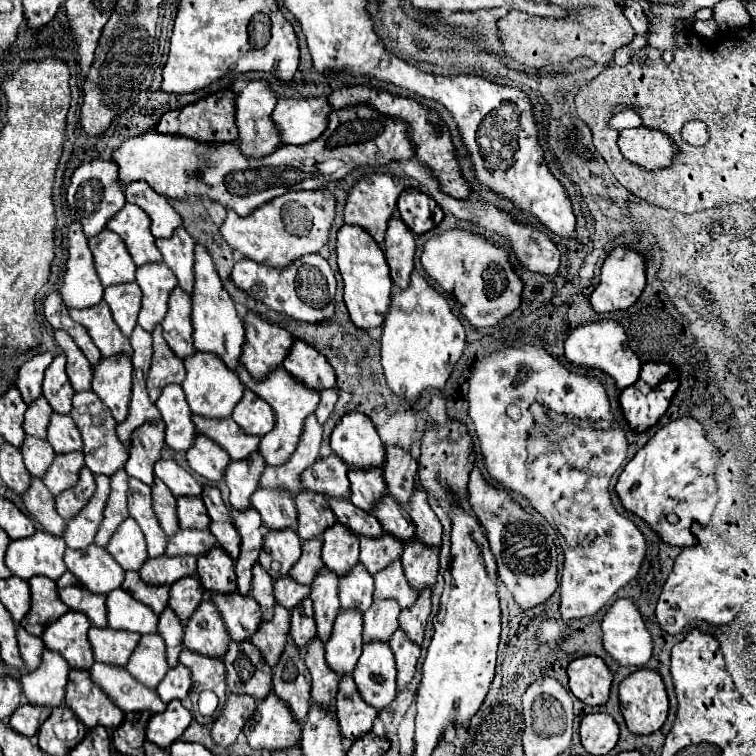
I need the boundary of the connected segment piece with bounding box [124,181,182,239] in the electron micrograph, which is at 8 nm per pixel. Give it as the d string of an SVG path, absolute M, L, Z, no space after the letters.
M144 181L128 183L128 187L124 189L124 195L126 195L126 201L130 201L130 203L138 205L142 211L146 211L146 215L152 221L152 225L150 225L152 235L156 239L168 239L178 227L182 227L182 219L172 209L168 199L158 195L152 187L148 187L148 183L144 183Z

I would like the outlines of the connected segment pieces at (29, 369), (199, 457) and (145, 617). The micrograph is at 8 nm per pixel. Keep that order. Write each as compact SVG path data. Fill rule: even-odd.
M40 353L36 357L32 357L30 361L26 361L20 371L18 371L18 383L16 387L22 393L22 399L26 405L30 405L32 401L36 401L42 395L42 379L44 379L44 371L48 369L48 365L52 363L52 353Z
M196 435L196 443L186 451L186 459L192 471L210 481L224 479L224 471L230 463L230 455L218 443L206 439L204 435Z
M114 589L106 595L106 609L108 609L108 627L118 631L132 631L140 635L156 633L158 617L152 613L150 607L132 599L124 589Z

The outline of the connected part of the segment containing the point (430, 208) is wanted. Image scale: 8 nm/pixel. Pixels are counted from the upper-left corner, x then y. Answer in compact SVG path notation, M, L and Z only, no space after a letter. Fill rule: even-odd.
M406 189L400 195L398 211L402 221L414 235L424 235L436 229L444 217L438 203L434 199L428 199L428 195L416 189Z

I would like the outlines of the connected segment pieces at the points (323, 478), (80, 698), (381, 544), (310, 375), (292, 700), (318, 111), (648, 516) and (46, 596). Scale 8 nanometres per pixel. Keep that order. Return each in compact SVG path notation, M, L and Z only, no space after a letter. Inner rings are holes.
M336 457L318 459L308 471L304 471L302 487L306 491L322 493L330 499L348 499L350 497L350 481L348 481L348 465Z
M70 671L66 705L88 729L102 725L114 731L124 721L124 713L90 681L88 671Z
M382 535L380 539L360 539L360 563L370 575L376 575L376 571L382 571L390 563L398 561L402 549L404 547L400 547L392 535Z
M300 339L294 341L292 351L288 353L288 359L284 361L284 369L296 381L304 383L306 387L314 391L336 389L336 375L330 363L314 347L300 343Z
M290 639L278 665L272 669L272 675L274 693L288 703L292 717L302 725L310 709L310 683L300 649Z
M326 97L280 99L272 111L272 123L284 145L304 145L322 135L330 111Z
M680 417L662 427L624 467L616 493L626 511L644 519L662 543L672 547L692 547L692 523L708 525L718 503L716 473L718 449L704 437L702 425L692 417Z
M32 577L28 583L32 593L32 605L26 617L20 621L20 625L32 635L40 635L44 627L62 617L68 611L68 607L60 601L56 593L56 583L52 579Z

